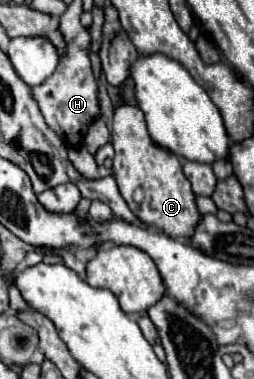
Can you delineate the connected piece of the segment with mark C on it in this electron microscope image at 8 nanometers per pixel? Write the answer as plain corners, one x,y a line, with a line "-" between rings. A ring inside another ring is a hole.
120,106
114,112
114,126
112,126
112,146
116,150
114,156
114,178
118,190
126,204
130,206
132,214
146,226
152,226
170,238
192,238
194,230
202,218
196,206
196,194
190,188
190,182
182,174
182,164
170,150
152,142
144,114
138,106
-
136,188
144,188
144,202
136,204
132,200
132,192

